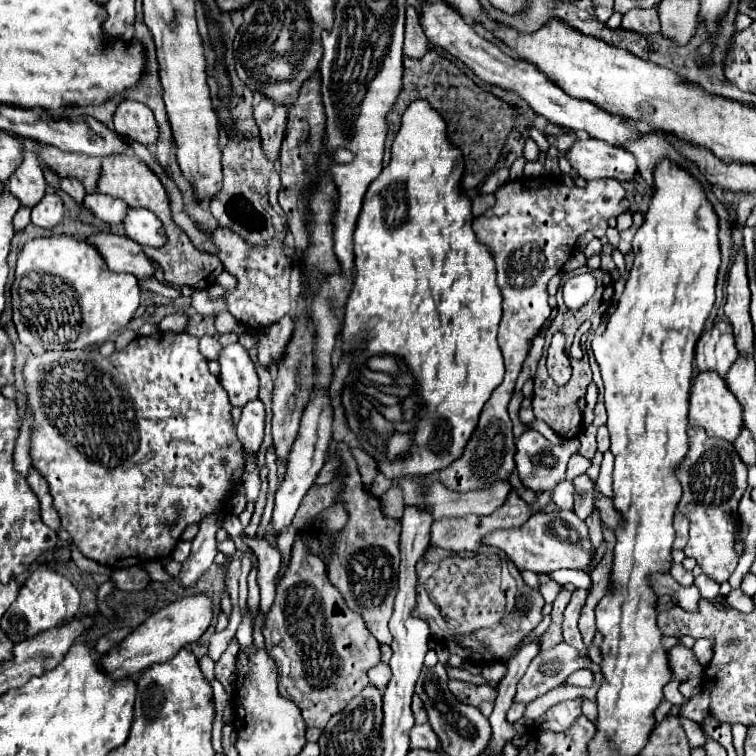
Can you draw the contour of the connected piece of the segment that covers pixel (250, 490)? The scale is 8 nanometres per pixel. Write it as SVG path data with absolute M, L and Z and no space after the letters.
M247 463L245 473L243 473L243 485L245 485L245 491L247 491L247 499L255 501L257 495L259 495L259 487L261 487L255 463Z

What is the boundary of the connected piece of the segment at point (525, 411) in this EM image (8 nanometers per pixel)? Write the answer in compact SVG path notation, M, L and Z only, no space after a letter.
M531 398L523 399L519 410L519 418L523 424L528 424L535 419L535 415L533 413L533 409L531 405L532 405Z

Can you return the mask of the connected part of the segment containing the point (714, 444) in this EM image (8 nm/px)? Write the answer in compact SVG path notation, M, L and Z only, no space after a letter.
M689 427L689 453L683 459L683 465L677 471L677 477L681 481L683 487L683 499L679 501L679 511L689 519L691 529L689 529L689 543L685 545L685 555L693 557L697 561L697 565L703 567L703 573L709 575L711 579L723 583L729 579L729 575L735 571L739 555L733 549L735 543L735 525L739 521L737 515L737 505L747 489L747 467L745 463L739 459L735 447L731 443L727 443L725 439L715 439L709 437L701 427Z

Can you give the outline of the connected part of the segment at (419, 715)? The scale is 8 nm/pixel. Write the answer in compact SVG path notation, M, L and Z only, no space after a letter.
M413 695L413 717L415 717L415 723L427 723L427 711L423 707L423 701Z

